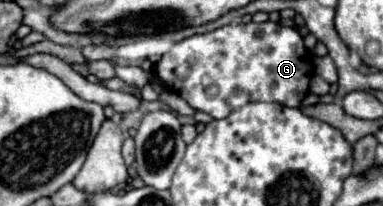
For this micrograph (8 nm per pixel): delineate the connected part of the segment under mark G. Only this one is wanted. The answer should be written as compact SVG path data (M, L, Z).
M266 21L224 25L212 33L188 37L162 55L154 73L168 91L178 93L196 111L224 119L250 101L300 107L300 101L308 95L314 67L312 55L296 29Z

